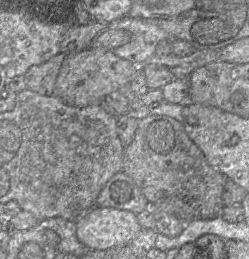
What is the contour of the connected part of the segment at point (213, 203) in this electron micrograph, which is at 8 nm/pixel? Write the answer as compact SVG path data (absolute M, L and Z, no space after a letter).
M150 115L139 119L133 141L124 149L123 169L140 188L149 204L176 196L188 202L195 209L195 219L212 219L221 216L224 208L223 191L227 177L212 167L201 149L190 139L184 124L165 115Z

